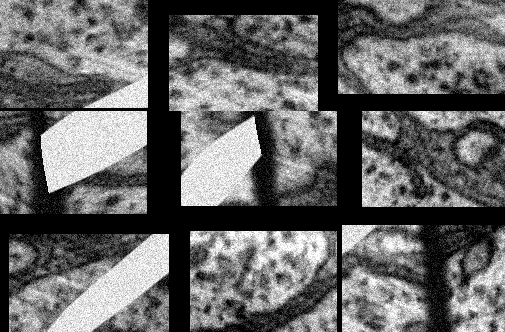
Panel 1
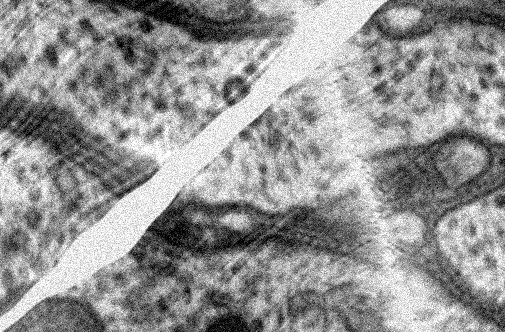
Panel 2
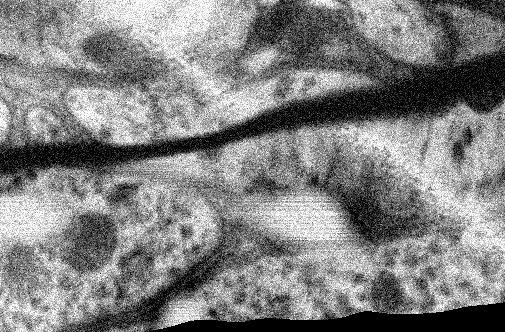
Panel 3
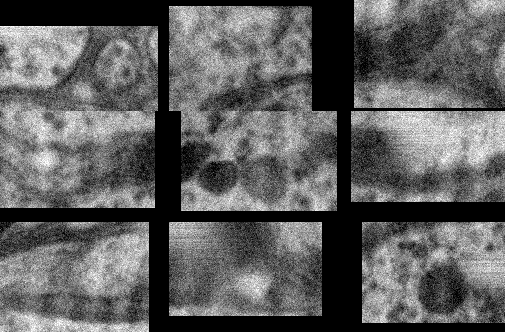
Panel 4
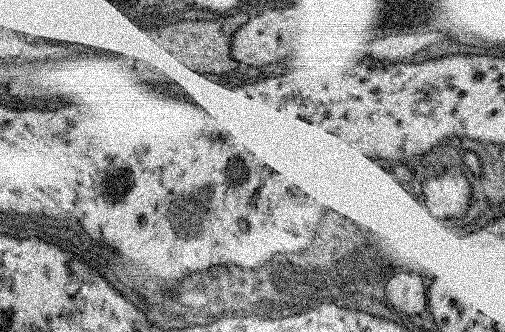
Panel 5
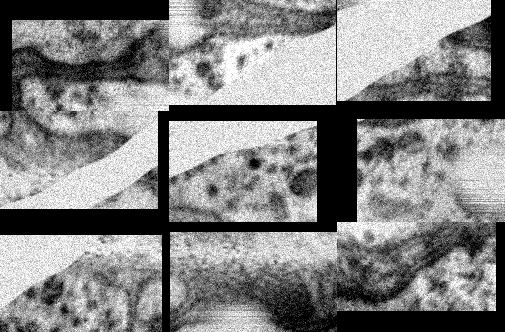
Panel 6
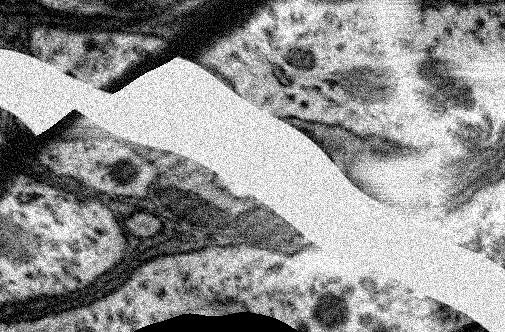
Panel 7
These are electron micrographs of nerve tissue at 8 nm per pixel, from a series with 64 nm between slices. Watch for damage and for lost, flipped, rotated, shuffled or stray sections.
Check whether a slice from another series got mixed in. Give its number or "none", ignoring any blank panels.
none

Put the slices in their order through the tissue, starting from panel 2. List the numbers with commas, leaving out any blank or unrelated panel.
2, 1, 5, 6, 7, 4, 3

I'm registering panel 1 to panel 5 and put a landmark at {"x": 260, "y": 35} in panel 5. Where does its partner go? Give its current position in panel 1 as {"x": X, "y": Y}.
{"x": 311, "y": 23}

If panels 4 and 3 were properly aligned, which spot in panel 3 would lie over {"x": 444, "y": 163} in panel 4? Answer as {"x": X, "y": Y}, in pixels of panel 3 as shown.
{"x": 64, "y": 58}

